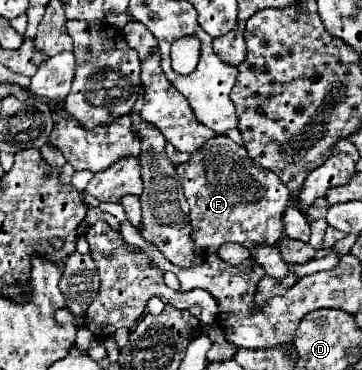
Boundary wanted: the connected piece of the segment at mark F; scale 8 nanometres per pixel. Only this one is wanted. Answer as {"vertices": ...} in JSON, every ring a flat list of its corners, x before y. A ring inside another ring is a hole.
{"vertices":[[214,136,208,140,202,148,198,148,196,154,186,164,176,166,178,176,184,186,184,194,190,204,190,222,192,222,192,238,198,246,206,248,208,252,218,252,222,242,236,242,248,250,252,250,258,244,274,246,284,236,284,210,290,204,290,190,282,184,282,180,270,172,264,170,260,164,256,166,246,148,232,142,228,136]]}

